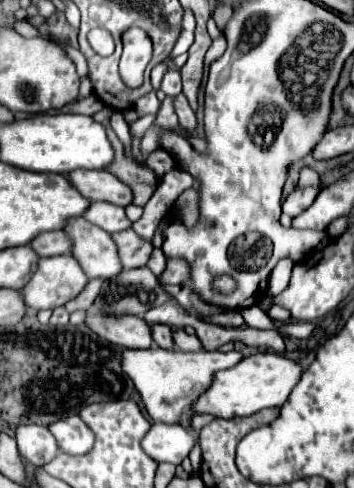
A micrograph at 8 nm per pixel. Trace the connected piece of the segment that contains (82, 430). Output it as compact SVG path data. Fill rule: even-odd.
M78 415L52 423L50 431L54 433L62 453L84 455L94 447L94 431L90 431L90 427Z

